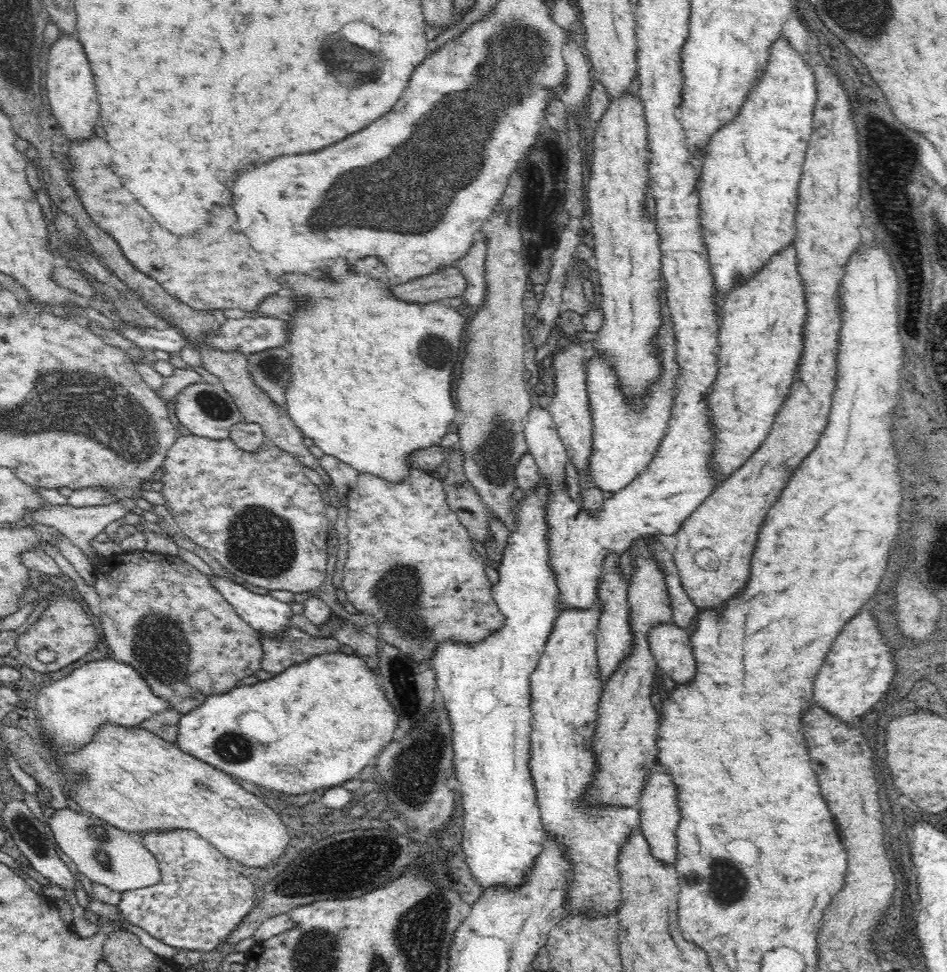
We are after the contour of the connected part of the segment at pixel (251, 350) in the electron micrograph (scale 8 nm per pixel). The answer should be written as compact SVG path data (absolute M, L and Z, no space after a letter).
M247 315L243 318L227 319L220 332L207 338L207 342L218 349L240 350L250 355L285 347L286 336L286 320Z

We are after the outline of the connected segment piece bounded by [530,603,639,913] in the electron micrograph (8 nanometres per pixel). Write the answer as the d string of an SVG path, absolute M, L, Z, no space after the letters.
M601 603L598 608L564 608L555 621L555 628L550 632L538 666L530 676L530 708L532 711L530 734L530 774L536 785L538 808L542 815L542 823L548 832L556 832L570 840L574 850L574 858L578 860L578 886L574 888L574 910L598 908L600 912L609 913L619 908L622 889L619 883L617 862L621 856L621 848L625 846L630 834L638 826L638 811L634 808L617 808L610 806L610 812L590 818L578 798L589 790L588 785L596 775L597 759L592 751L593 736L597 727L598 704L604 690L598 664L598 647L595 646L599 618L603 614Z

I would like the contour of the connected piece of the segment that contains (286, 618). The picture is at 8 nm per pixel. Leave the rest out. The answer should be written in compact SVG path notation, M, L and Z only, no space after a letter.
M213 573L209 580L214 589L235 608L235 612L259 633L275 635L290 625L293 618L290 604L269 595L250 592L241 582L228 576Z

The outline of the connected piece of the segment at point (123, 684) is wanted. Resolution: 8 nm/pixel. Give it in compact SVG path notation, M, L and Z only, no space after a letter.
M112 658L88 662L86 666L78 666L78 670L72 670L72 674L66 671L66 678L52 682L48 688L42 688L38 696L38 712L40 712L40 724L46 730L46 736L56 738L58 744L62 744L68 753L74 753L83 744L86 744L99 726L105 722L116 723L124 726L139 726L144 720L150 720L158 716L160 712L173 710L170 703L160 696L155 696L147 680L142 678L142 673L132 668L130 664L116 662Z

